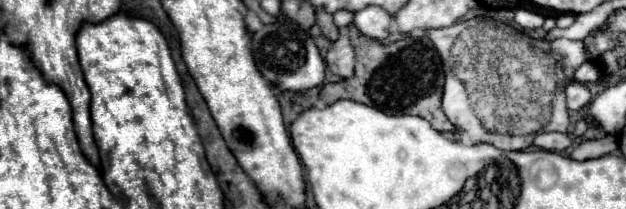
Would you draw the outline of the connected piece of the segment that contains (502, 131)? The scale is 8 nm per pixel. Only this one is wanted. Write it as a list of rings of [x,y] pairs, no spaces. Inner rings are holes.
[[[490,18],[456,22],[448,28],[432,30],[428,36],[438,48],[446,72],[442,110],[448,120],[458,126],[462,144],[474,146],[486,142],[500,150],[526,150],[532,146],[534,136],[544,130],[568,132],[568,106],[564,102],[564,92],[558,92],[558,86],[562,88],[574,80],[574,70],[586,62],[580,40],[566,40],[566,48],[558,54],[562,62],[558,72],[558,60],[552,50],[554,42],[532,42],[530,36],[522,34],[510,24]],[[544,106],[546,110],[550,106],[550,114],[540,112]]]

